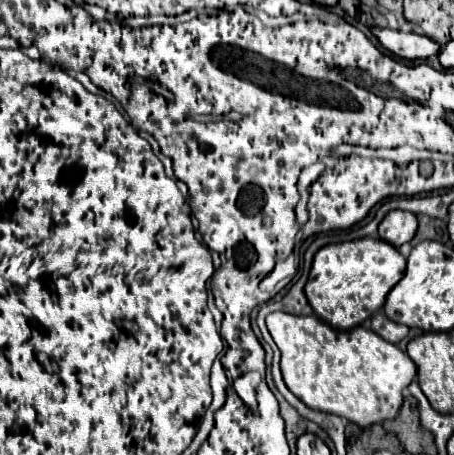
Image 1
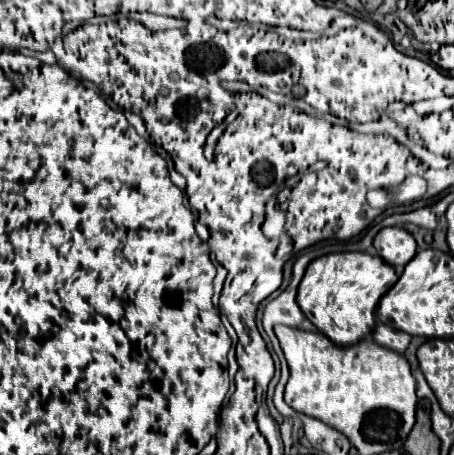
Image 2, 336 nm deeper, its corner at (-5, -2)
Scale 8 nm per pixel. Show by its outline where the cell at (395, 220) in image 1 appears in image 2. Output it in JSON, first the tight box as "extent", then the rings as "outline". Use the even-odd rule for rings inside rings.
{"extent":[374,226,416,266],"outline":[[[392,226],[382,228],[374,238],[374,248],[392,266],[406,266],[416,254],[416,240],[408,230]]]}

